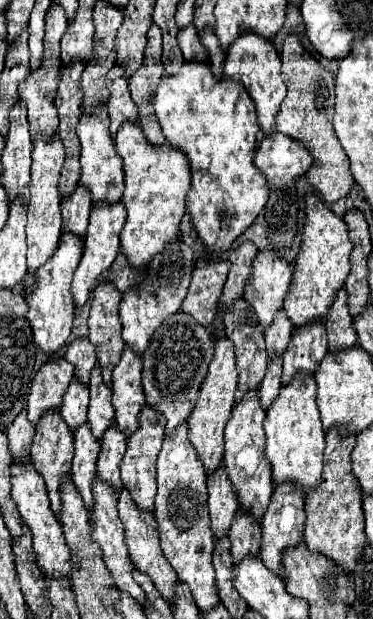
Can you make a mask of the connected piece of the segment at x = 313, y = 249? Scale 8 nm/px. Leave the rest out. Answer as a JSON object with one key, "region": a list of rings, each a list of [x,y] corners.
{"region":[[[307,195],[307,219],[301,251],[295,259],[295,271],[283,307],[293,327],[305,327],[313,321],[323,321],[327,317],[337,291],[345,287],[345,279],[349,275],[349,253],[351,241],[345,221],[337,217],[327,205],[323,205],[317,195]]]}

